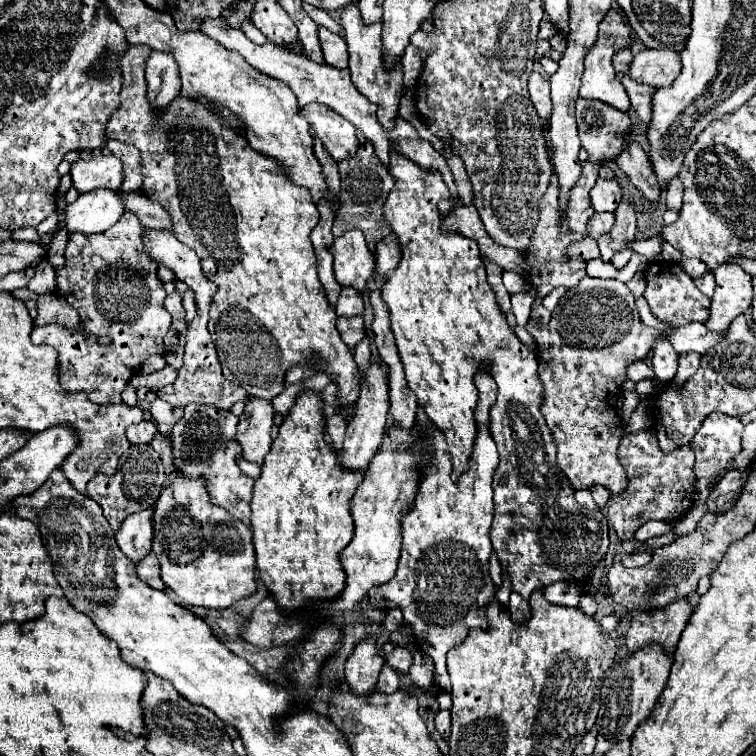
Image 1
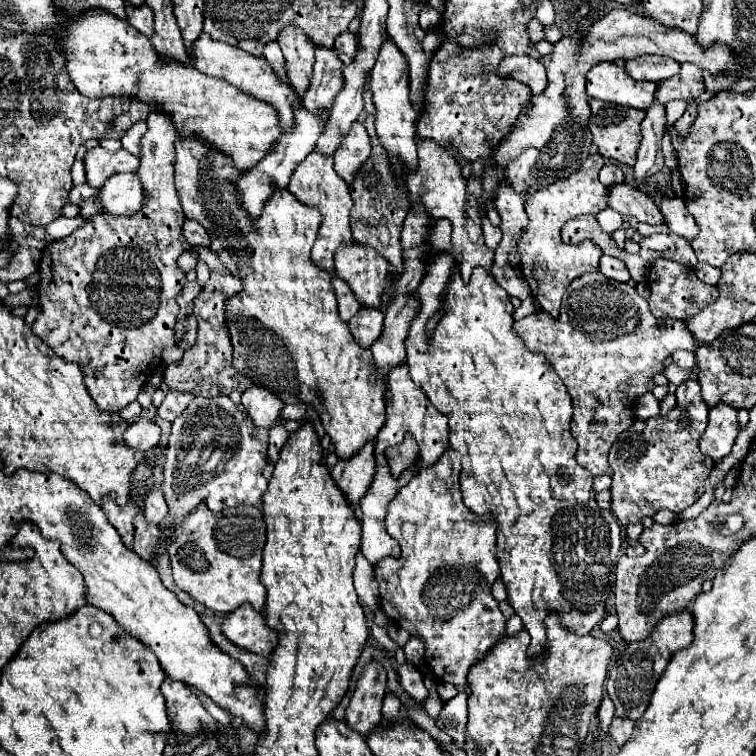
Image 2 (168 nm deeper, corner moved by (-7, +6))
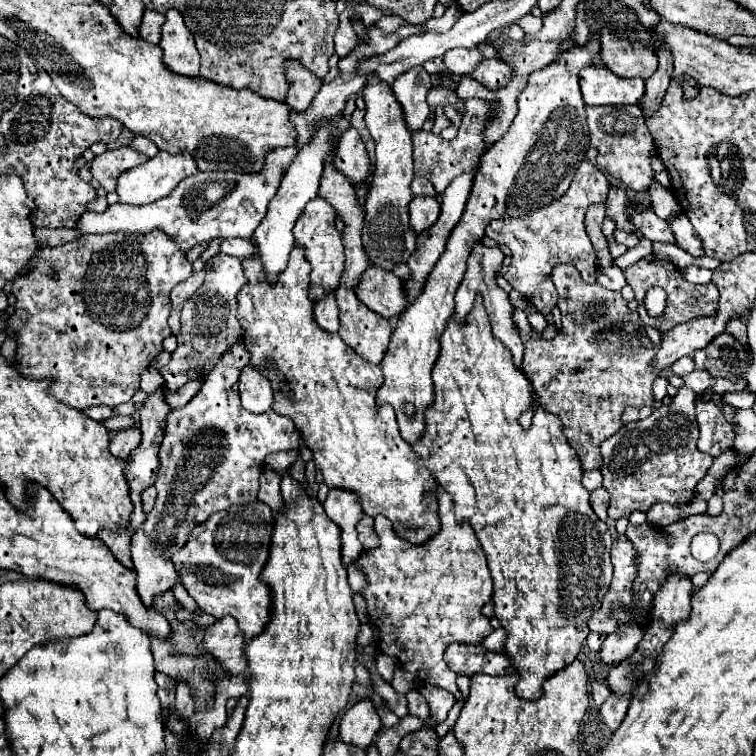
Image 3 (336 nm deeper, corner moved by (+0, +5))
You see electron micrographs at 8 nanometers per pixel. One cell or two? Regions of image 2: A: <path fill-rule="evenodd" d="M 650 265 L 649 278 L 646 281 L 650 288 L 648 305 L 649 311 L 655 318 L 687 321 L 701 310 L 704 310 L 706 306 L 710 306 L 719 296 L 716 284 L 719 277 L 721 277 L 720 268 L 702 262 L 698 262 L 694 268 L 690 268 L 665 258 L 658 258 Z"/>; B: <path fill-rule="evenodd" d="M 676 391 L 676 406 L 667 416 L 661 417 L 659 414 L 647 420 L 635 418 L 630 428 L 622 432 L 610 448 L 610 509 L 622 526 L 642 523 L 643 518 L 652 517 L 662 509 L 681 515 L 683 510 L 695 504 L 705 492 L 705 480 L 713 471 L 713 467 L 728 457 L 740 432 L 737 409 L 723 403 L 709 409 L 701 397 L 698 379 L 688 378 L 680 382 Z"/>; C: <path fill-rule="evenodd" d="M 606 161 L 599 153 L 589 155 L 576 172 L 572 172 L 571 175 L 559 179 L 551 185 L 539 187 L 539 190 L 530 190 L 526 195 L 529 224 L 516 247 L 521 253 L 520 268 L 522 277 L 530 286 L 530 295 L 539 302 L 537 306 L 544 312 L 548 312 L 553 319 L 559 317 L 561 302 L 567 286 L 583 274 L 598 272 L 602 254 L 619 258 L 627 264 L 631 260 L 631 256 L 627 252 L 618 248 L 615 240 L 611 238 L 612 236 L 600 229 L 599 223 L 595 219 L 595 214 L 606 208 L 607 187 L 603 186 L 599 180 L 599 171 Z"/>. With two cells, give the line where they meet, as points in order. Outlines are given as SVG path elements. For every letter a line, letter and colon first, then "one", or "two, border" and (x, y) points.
A: two, border (694, 268), (694, 273), (702, 281), (715, 286)
B: two, border (710, 409), (707, 414), (706, 427), (700, 435), (698, 445), (699, 449), (715, 463)
C: two, border (594, 215), (570, 219), (560, 229), (560, 235), (566, 242), (592, 241), (602, 253)

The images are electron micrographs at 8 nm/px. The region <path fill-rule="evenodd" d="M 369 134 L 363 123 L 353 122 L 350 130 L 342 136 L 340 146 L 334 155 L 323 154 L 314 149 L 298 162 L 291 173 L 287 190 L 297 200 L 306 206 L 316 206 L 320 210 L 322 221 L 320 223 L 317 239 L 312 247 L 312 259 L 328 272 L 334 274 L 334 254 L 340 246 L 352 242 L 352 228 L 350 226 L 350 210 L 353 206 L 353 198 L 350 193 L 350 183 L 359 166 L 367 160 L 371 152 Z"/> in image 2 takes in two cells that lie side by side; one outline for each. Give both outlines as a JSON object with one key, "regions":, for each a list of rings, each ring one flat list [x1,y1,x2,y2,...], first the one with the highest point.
{"regions":[[[353,122,350,130,342,136,340,146,335,150,335,172,347,183,351,183,359,166,370,156,371,147,370,137,364,124]],[[314,149,298,162,295,170,291,173,287,190,297,200,306,206,316,206,320,210,322,221,320,223,317,239,312,247,312,259,328,272,334,274,334,254,340,246,352,242,352,228,350,226,350,210,353,206,353,198,350,193,350,183,343,180,334,167,334,155,323,154]]]}

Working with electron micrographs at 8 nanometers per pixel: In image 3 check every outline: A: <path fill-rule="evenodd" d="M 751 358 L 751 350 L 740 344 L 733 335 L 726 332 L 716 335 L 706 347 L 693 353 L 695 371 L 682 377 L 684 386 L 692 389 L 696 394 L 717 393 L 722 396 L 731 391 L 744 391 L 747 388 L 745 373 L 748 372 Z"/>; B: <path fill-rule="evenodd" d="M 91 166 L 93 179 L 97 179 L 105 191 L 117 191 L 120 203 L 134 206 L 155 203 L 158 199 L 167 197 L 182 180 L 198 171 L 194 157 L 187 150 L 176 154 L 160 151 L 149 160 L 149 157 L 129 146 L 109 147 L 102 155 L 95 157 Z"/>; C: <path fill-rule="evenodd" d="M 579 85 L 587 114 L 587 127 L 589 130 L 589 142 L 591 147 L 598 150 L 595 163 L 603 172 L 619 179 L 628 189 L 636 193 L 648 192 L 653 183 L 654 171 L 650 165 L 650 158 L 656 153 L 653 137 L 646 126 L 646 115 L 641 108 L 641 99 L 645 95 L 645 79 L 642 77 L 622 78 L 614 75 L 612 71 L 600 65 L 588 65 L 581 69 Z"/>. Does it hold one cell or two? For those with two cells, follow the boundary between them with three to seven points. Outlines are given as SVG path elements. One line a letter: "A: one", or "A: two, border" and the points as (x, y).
A: two, border (695, 370), (707, 370), (713, 376), (723, 378), (744, 378)
B: two, border (148, 160), (126, 170), (116, 180), (116, 190)
C: two, border (639, 105), (637, 103), (619, 105), (588, 104), (585, 106)

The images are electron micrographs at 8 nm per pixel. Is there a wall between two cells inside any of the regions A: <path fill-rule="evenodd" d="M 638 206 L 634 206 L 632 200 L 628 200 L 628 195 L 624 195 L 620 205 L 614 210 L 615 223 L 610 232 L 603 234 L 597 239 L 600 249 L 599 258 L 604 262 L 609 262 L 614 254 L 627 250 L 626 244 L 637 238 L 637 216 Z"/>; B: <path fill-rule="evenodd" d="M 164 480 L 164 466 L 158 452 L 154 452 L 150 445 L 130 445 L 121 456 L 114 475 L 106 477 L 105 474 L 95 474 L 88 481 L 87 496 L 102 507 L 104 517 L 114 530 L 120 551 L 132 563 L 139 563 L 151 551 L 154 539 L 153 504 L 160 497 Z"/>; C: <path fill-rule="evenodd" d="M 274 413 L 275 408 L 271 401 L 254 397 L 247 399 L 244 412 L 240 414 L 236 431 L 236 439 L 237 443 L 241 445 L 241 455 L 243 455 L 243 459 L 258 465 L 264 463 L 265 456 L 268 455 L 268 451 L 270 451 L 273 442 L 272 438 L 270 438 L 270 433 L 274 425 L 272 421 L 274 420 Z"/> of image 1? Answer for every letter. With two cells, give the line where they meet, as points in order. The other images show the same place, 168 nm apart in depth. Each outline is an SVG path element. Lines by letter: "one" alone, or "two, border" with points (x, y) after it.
A: one
B: two, border (152, 507), (146, 507), (132, 513), (120, 525), (117, 533)
C: one

